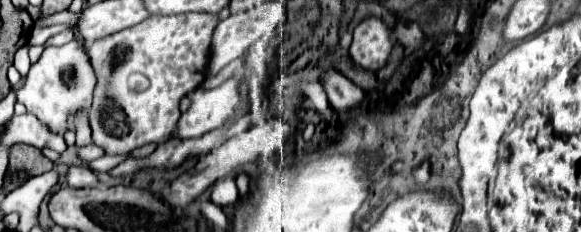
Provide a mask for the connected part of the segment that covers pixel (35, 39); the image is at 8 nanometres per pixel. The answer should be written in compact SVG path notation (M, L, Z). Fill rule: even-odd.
M53 25L44 28L33 27L32 34L29 34L28 43L31 45L44 45L49 37L66 28L68 28L67 25Z

